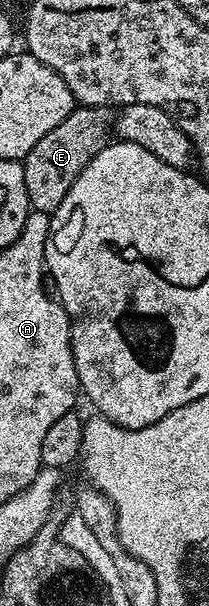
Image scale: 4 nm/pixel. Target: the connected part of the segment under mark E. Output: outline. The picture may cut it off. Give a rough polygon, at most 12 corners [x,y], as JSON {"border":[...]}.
{"border":[[75,106],[25,159],[35,211],[53,213],[107,146],[111,108]]}

